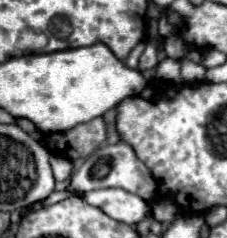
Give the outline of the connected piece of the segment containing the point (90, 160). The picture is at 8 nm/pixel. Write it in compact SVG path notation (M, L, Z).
M118 142L112 146L102 146L98 148L92 156L88 156L84 160L84 164L80 166L78 172L72 174L72 190L78 192L88 192L88 190L100 190L100 188L122 188L128 190L132 194L138 194L144 200L154 200L158 190L156 190L156 180L152 176L152 172L146 168L144 162L138 160L138 156L134 154L134 148L126 142Z

